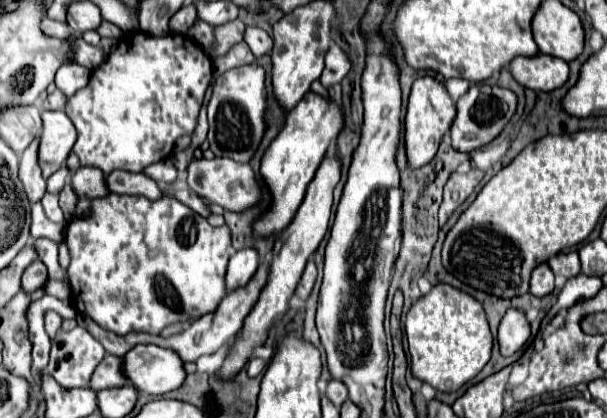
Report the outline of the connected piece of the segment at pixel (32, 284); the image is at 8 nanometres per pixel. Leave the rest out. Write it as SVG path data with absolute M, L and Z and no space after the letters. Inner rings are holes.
M36 260L22 274L22 290L26 290L26 294L32 294L34 290L38 290L46 282L46 278L48 278L46 266Z

